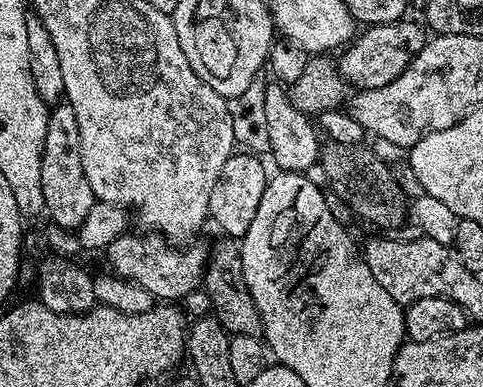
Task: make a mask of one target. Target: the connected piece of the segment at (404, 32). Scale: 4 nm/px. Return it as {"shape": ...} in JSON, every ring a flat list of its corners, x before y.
{"shape":[[406,21,386,22,383,26,367,25,363,34,361,31,357,37,341,47,336,58,336,67,343,82,354,90,367,90,382,88,384,84,394,80,428,40,427,31,421,25,418,27,416,23]]}

